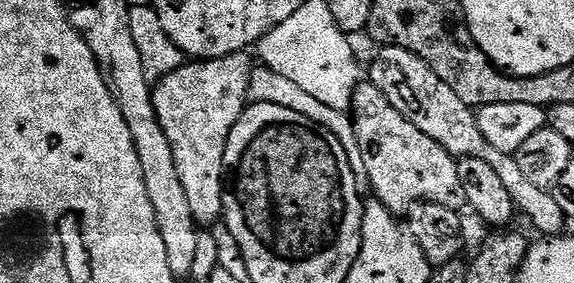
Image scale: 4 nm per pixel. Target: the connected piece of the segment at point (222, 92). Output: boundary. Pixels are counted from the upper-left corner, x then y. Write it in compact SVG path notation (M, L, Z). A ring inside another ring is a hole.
M249 52L189 60L153 86L155 112L175 152L179 180L183 180L195 220L205 228L220 223L225 212L225 149L231 128L249 102L254 69L255 58Z

